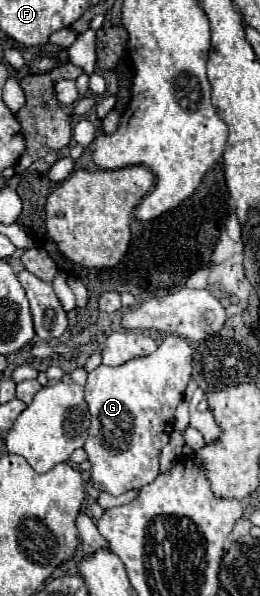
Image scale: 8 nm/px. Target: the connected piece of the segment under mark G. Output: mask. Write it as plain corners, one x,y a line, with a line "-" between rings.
174,335
166,337
152,355
136,357
118,367
100,365
92,373
88,373
86,403
90,407
92,425
90,435
84,443
84,451
88,453
88,461
92,463
90,477
98,491
106,491
110,495
122,495
130,489
140,489
156,479
156,475
160,473
158,453
168,443
174,425
174,411
184,397
190,373
192,373
192,349
184,339

